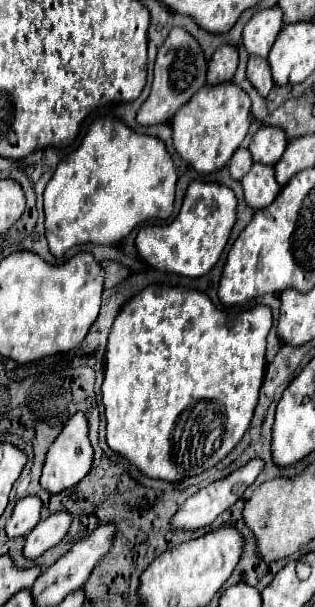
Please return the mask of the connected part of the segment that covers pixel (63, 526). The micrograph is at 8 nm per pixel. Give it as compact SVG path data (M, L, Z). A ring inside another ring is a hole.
M60 511L50 515L48 519L40 521L34 531L28 533L26 543L24 543L24 557L26 559L36 559L40 557L44 551L48 551L50 547L54 547L56 543L60 543L64 539L64 535L68 533L72 523L72 517L68 511Z

